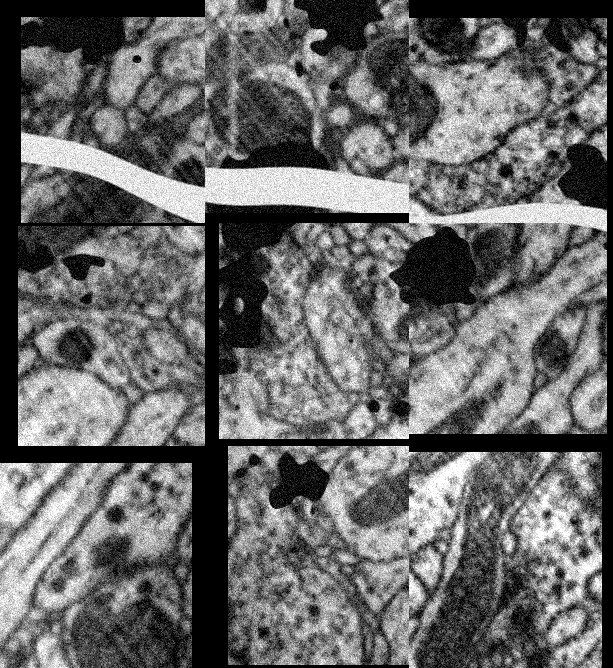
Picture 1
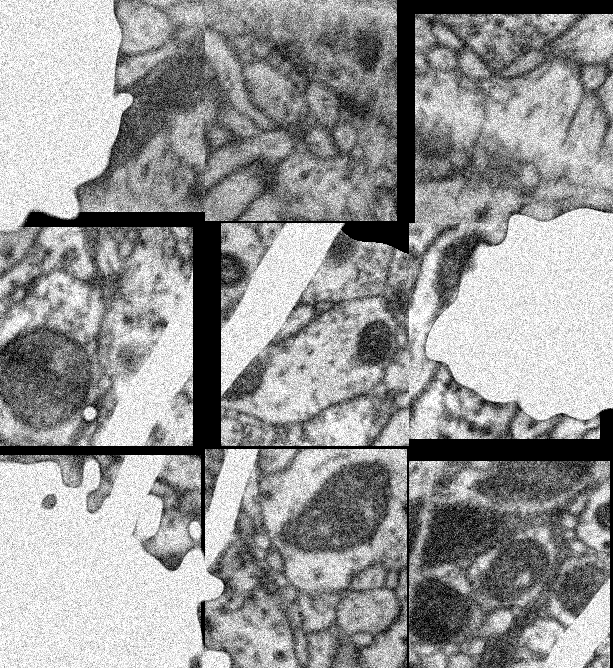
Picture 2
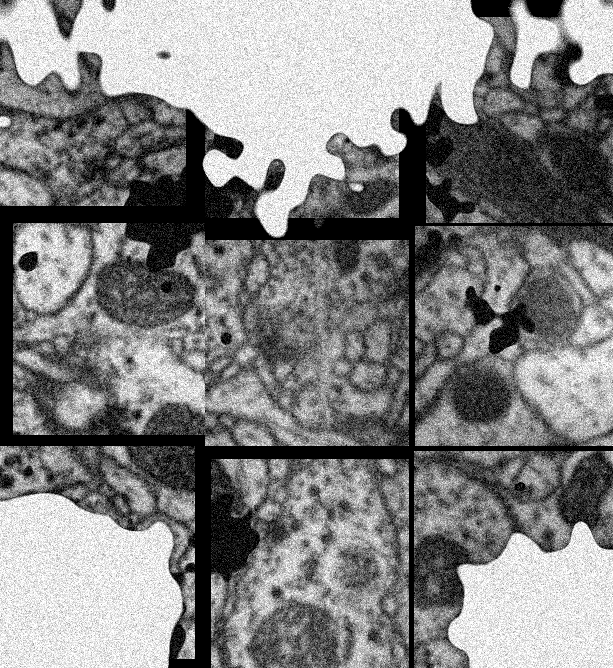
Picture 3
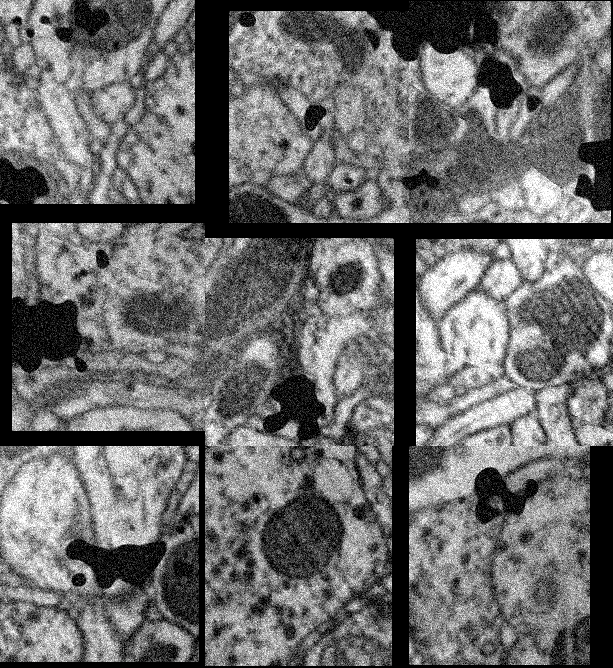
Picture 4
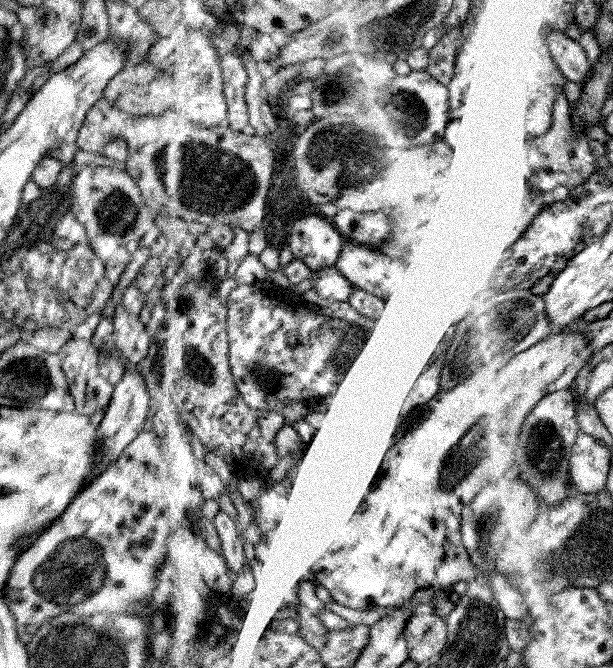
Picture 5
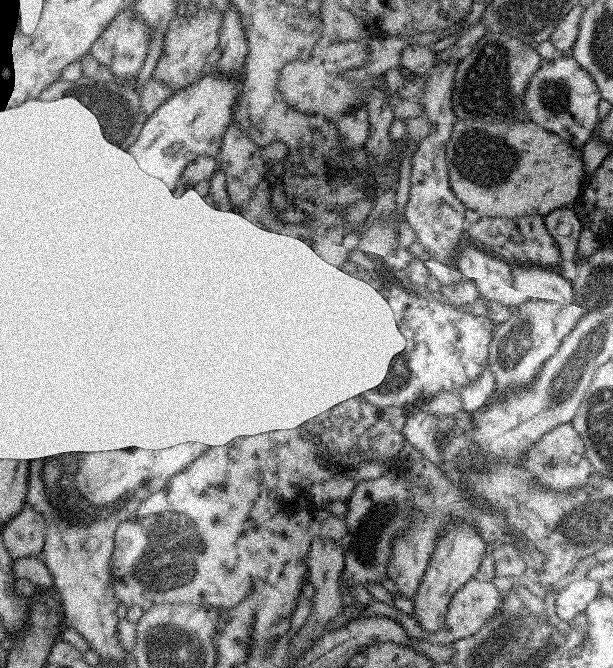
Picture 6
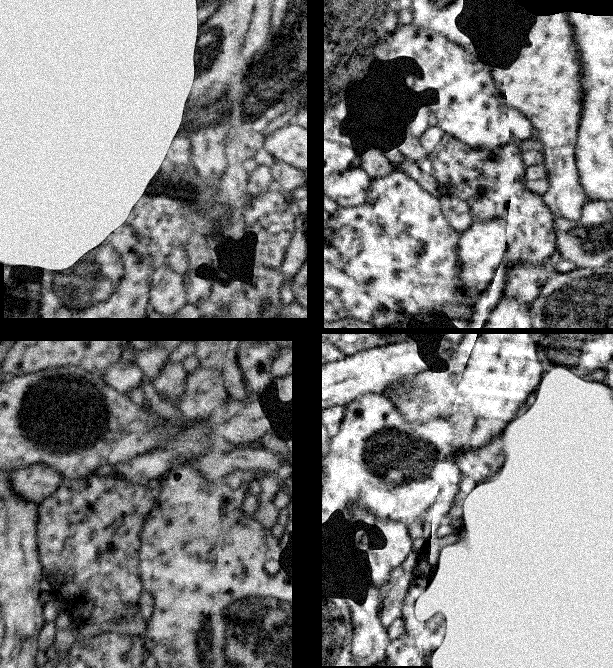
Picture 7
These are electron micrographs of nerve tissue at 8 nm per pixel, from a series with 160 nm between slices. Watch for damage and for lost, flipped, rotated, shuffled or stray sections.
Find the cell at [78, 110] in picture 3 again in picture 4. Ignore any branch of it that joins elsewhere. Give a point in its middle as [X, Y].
[45, 524]

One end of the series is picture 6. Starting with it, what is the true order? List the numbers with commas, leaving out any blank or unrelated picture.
6, 5, 1, 2, 3, 4, 7

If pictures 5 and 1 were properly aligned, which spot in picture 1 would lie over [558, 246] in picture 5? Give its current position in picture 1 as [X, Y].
[541, 149]

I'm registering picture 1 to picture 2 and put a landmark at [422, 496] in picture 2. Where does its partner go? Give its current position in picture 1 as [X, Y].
[224, 16]

